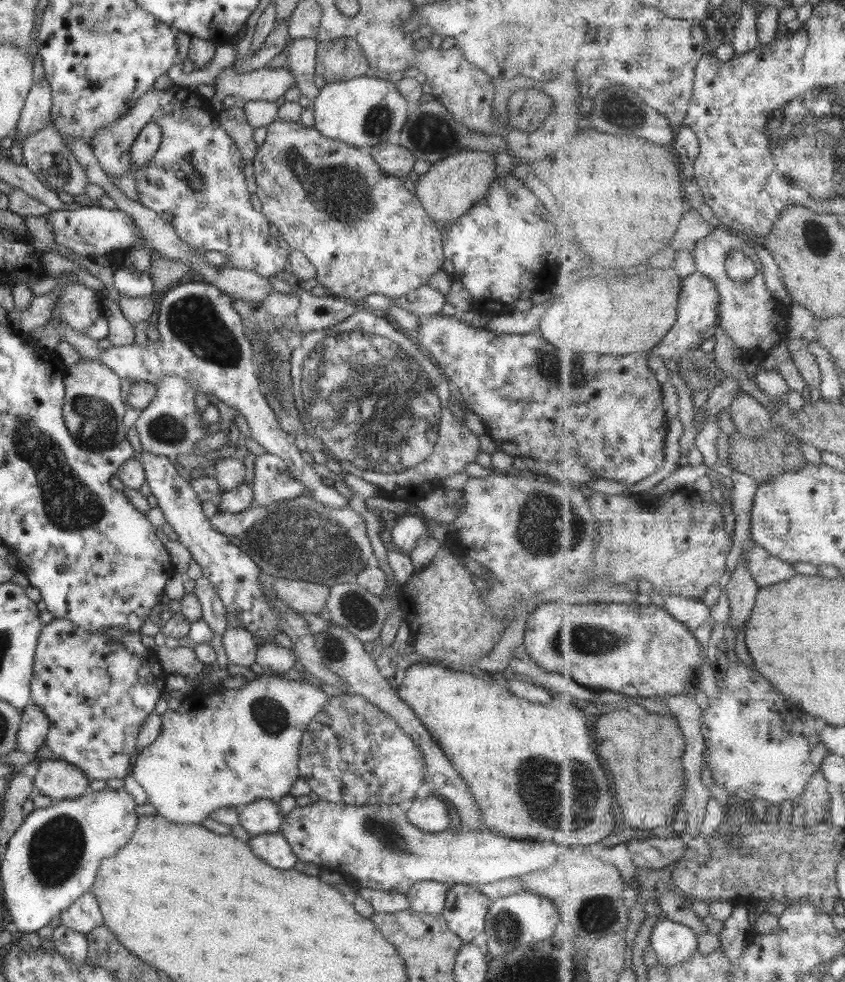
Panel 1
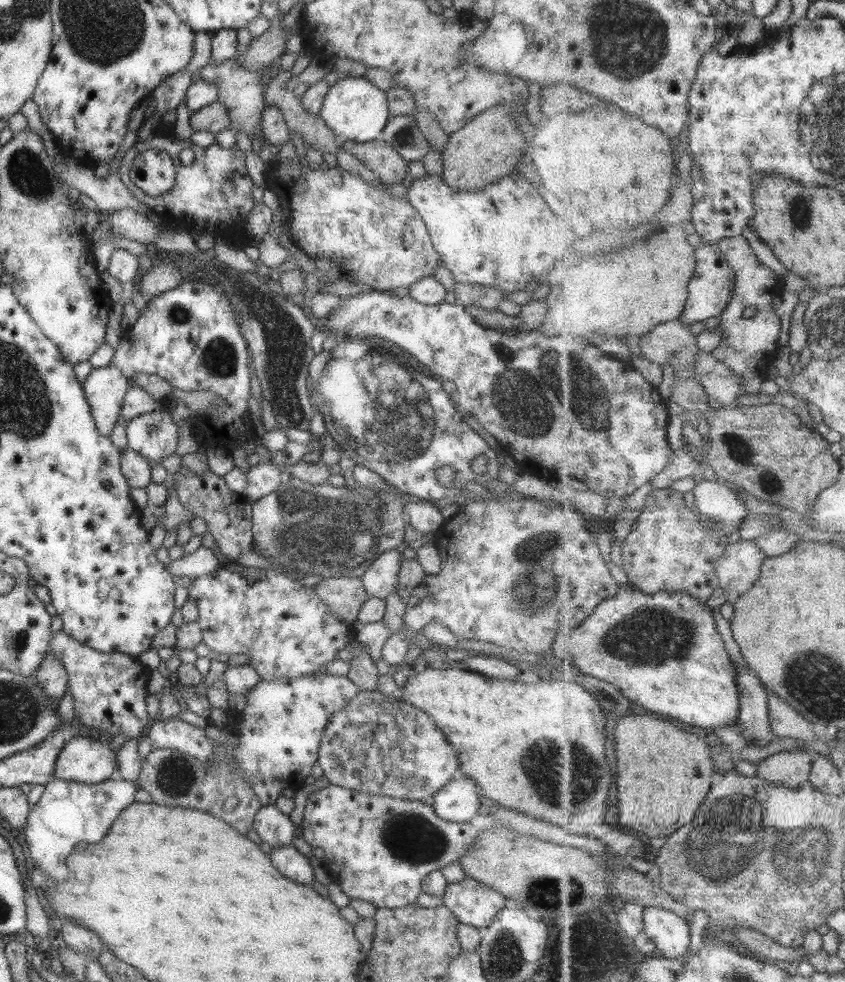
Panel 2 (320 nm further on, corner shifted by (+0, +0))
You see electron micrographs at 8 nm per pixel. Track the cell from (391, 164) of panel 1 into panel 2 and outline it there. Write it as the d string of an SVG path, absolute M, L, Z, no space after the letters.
M380 138L365 143L340 140L340 144L347 154L353 154L371 170L382 185L395 187L407 174L406 162Z

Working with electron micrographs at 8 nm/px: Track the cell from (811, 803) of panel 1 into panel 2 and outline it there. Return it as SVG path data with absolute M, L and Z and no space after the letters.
M787 747L786 750L769 755L757 766L757 775L769 782L783 783L796 789L810 780L812 769L811 755L799 748Z

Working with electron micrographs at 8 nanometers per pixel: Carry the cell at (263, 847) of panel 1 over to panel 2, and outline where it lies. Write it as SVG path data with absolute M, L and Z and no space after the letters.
M293 845L272 848L268 854L270 863L285 877L297 884L311 886L314 881L309 860Z

